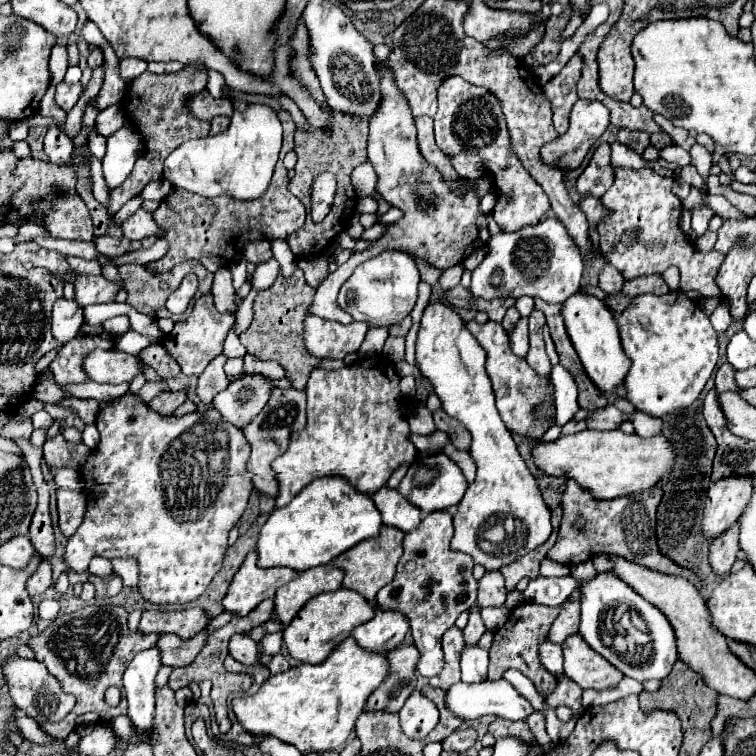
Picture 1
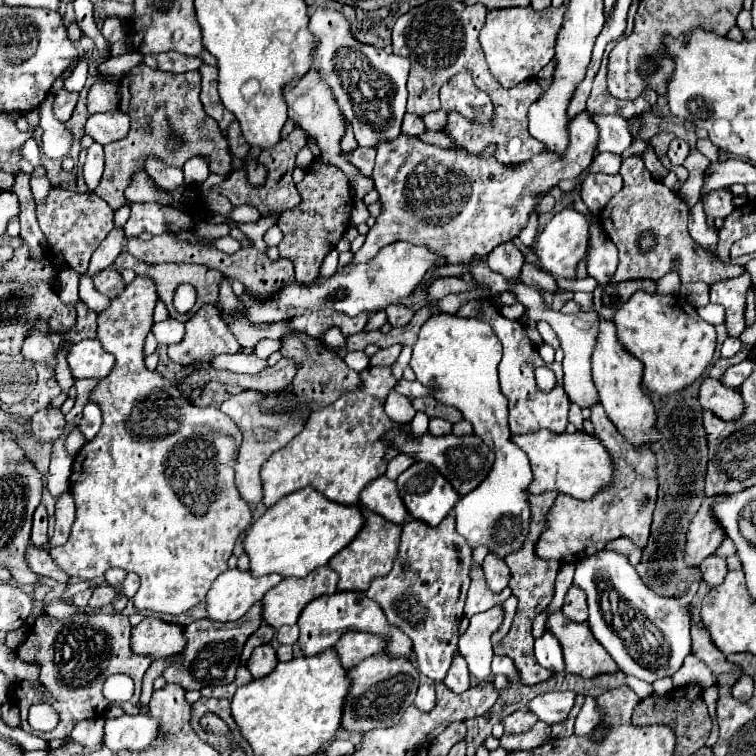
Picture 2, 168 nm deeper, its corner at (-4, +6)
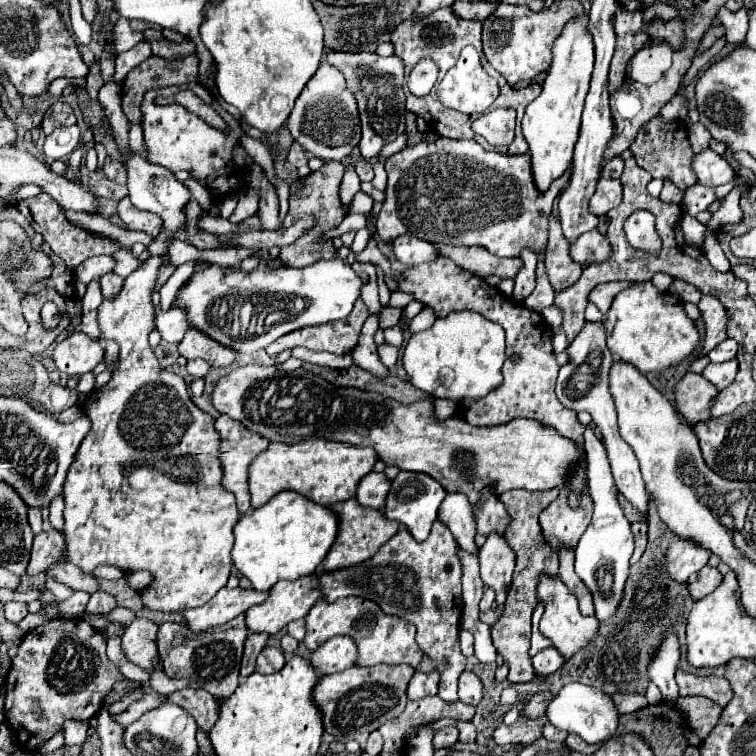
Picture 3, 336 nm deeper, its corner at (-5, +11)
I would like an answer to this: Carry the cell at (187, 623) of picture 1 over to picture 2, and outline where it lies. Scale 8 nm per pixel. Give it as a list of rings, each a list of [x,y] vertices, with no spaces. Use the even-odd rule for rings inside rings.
[[[146,616],[138,626],[132,628],[130,646],[132,652],[138,656],[150,656],[152,660],[160,660],[184,648],[184,628]]]

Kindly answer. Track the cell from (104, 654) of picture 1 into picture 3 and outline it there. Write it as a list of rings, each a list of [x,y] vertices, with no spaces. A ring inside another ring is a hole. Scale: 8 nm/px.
[[[53,619],[25,635],[19,653],[13,657],[13,667],[5,677],[5,719],[15,729],[21,749],[33,753],[43,741],[51,739],[63,721],[89,721],[103,707],[105,697],[115,689],[115,683],[129,681],[141,687],[141,681],[127,679],[105,655],[107,637],[93,629],[83,619]],[[33,699],[41,699],[43,719],[31,713]]]

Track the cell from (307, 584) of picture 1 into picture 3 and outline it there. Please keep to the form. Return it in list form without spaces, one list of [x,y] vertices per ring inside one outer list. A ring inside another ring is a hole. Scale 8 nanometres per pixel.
[[[301,577],[297,581],[279,581],[267,601],[253,605],[247,611],[247,629],[253,633],[279,633],[293,619],[303,619],[321,593],[313,589],[313,577]]]

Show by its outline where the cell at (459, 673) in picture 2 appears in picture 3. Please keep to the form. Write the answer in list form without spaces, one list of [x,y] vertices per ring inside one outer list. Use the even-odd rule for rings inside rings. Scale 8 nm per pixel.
[[[463,671],[459,677],[459,701],[477,705],[481,701],[481,695],[483,695],[483,687],[479,677],[471,671]]]

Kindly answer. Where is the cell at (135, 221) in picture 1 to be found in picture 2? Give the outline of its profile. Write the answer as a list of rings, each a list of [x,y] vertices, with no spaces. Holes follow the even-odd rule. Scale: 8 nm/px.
[[[126,200],[126,206],[130,206],[130,218],[124,226],[126,238],[138,236],[142,232],[150,232],[152,236],[164,234],[168,222],[172,222],[172,226],[194,226],[190,214],[180,214],[178,210],[172,210],[172,214],[168,214],[168,210],[160,210],[156,202],[136,204]]]

